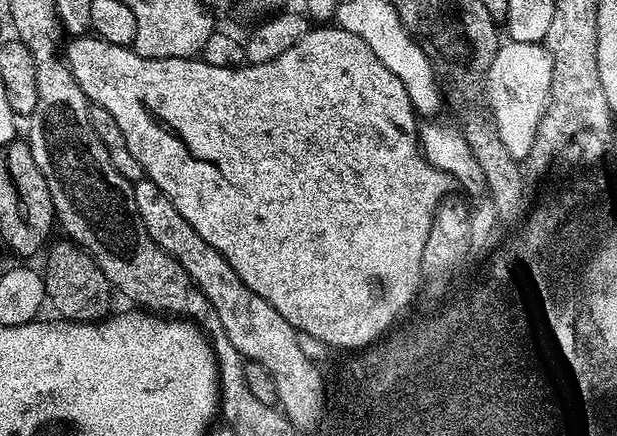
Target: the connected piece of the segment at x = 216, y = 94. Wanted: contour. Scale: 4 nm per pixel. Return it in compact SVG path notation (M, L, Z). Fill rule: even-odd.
M313 26L303 34L303 38L295 46L291 46L291 50L285 50L283 54L279 54L279 58L271 58L271 62L263 62L262 64L246 63L239 68L211 66L206 60L200 58L143 58L139 53L134 52L132 47L115 46L111 42L101 40L98 36L92 34L78 36L68 42L70 44L67 45L68 43L66 43L63 48L63 59L69 65L75 82L79 82L83 94L90 102L103 106L103 110L107 110L107 114L111 114L111 118L115 118L119 130L123 130L123 138L127 138L127 147L143 166L146 177L153 180L155 186L159 186L159 190L173 203L175 210L179 210L179 214L183 214L183 218L187 222L191 222L195 234L199 234L199 238L203 238L203 242L207 242L212 248L219 250L219 254L223 254L223 258L227 258L231 270L235 270L235 274L239 274L239 278L243 278L246 286L255 290L255 294L259 294L259 298L263 298L268 304L275 306L275 310L279 310L279 314L283 314L283 318L287 318L287 322L291 322L291 326L296 328L298 333L306 332L314 335L315 338L321 339L333 350L336 350L336 348L364 350L368 348L365 340L369 340L370 336L376 336L380 341L381 338L377 335L377 332L381 331L381 328L392 329L394 327L394 303L401 299L402 285L408 281L413 272L417 271L423 257L423 249L426 247L424 244L428 242L429 231L433 228L433 211L436 210L437 203L452 188L455 188L455 181L446 172L440 172L435 166L431 166L425 161L425 155L421 153L419 143L419 117L411 106L411 98L407 98L407 89L403 87L403 82L399 82L399 78L395 78L395 74L391 74L391 70L387 70L387 66L383 66L383 62L379 62L379 58L375 58L375 50L371 50L371 46L367 46L367 42L363 42L363 38L336 26Z

